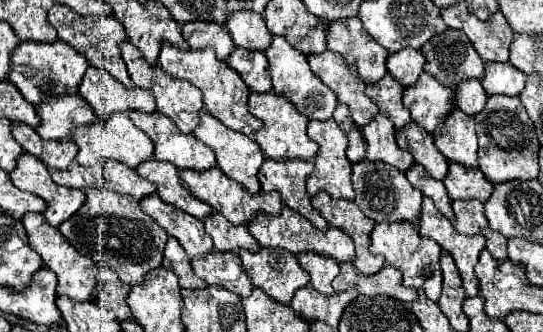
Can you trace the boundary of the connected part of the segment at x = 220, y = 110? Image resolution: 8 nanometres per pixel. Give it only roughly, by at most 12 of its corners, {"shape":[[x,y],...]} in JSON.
{"shape":[[162,44],[158,64],[204,94],[204,108],[248,138],[262,122],[250,90],[212,50]]}

